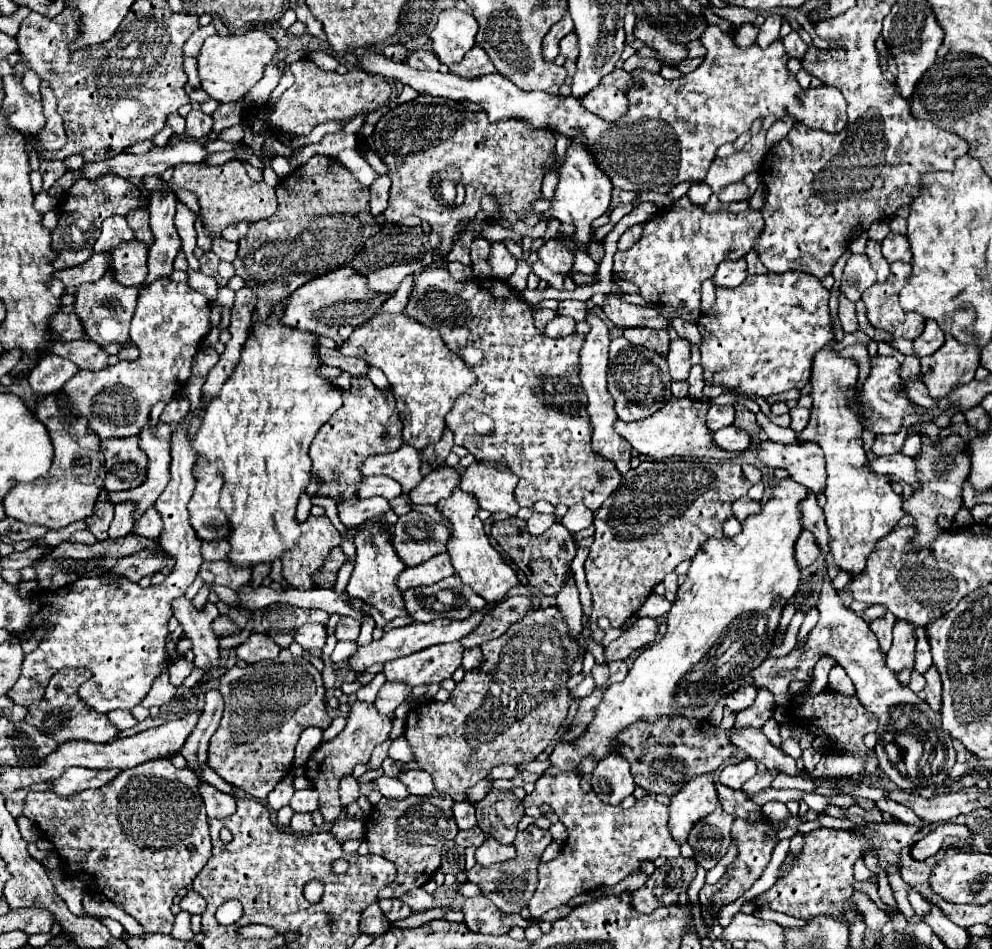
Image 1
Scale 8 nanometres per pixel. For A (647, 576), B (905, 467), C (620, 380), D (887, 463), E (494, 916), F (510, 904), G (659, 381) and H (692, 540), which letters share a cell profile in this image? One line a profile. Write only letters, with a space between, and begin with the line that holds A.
A H
B D
C G
E
F

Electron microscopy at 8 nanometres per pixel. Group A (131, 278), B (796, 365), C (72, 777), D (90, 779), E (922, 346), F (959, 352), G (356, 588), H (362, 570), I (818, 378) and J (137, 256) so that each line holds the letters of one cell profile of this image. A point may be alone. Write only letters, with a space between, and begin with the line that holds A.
A J
B
C D
E
F
G H
I

